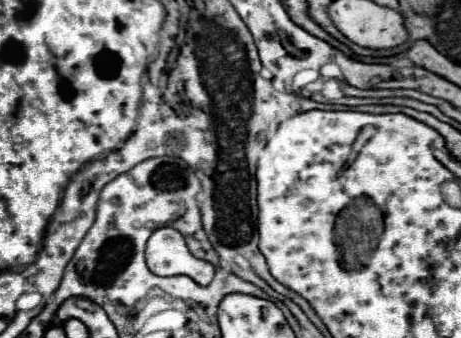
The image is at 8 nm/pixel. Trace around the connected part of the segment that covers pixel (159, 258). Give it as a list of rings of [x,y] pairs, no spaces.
[[[173,227],[155,229],[145,249],[147,267],[155,275],[179,275],[185,273],[199,285],[207,287],[213,281],[213,265],[193,257],[185,245],[183,235]]]

